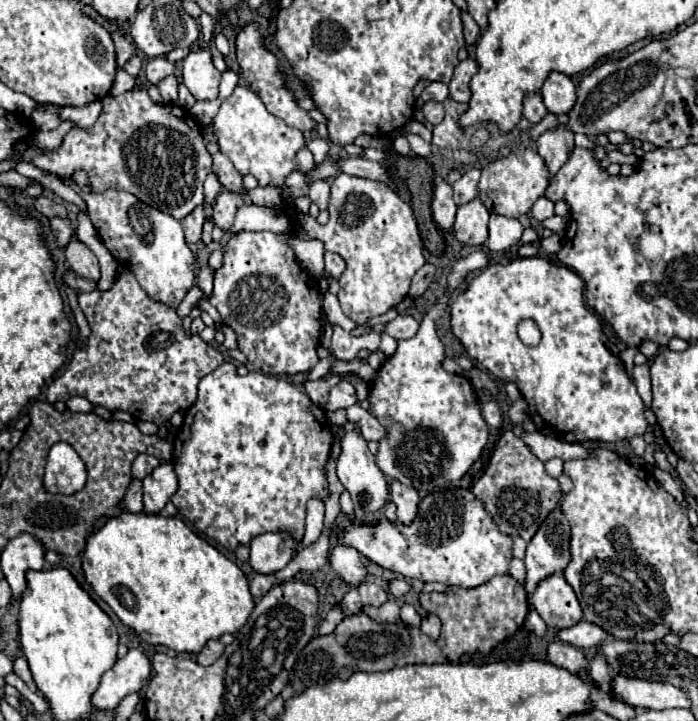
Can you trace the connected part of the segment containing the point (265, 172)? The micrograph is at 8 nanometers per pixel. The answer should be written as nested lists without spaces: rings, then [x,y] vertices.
[[[238,85],[234,93],[222,101],[216,117],[212,119],[212,127],[214,135],[218,137],[220,151],[242,175],[252,173],[260,185],[282,185],[284,179],[296,171],[294,155],[304,147],[302,131],[268,113],[260,97],[246,85]]]

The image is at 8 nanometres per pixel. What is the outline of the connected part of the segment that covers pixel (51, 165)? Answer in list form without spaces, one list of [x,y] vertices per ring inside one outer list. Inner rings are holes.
[[[132,89],[122,95],[108,95],[102,99],[104,111],[94,123],[92,129],[72,129],[64,141],[62,147],[54,153],[38,153],[32,149],[32,161],[36,167],[56,175],[56,177],[70,177],[76,169],[86,169],[92,191],[100,193],[106,189],[124,189],[132,195],[136,195],[140,201],[176,217],[182,219],[188,213],[194,211],[194,207],[204,203],[202,195],[202,183],[206,175],[210,173],[212,167],[212,157],[204,145],[202,133],[198,123],[188,111],[182,111],[178,105],[164,105],[164,103],[154,103],[144,89]]]

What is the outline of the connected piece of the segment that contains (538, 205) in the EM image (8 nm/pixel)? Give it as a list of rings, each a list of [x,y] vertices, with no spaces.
[[[542,195],[532,207],[532,217],[536,221],[544,221],[548,217],[554,217],[554,201],[550,201],[546,195]]]

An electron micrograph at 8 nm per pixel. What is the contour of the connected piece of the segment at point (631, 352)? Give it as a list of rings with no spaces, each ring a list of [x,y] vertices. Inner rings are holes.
[[[630,347],[630,349],[626,349],[624,353],[620,353],[620,359],[622,359],[624,367],[626,367],[626,373],[628,373],[630,381],[634,381],[634,375],[632,375],[632,369],[634,369],[634,365],[632,365],[632,357],[634,357],[636,353],[638,353],[636,347]]]

